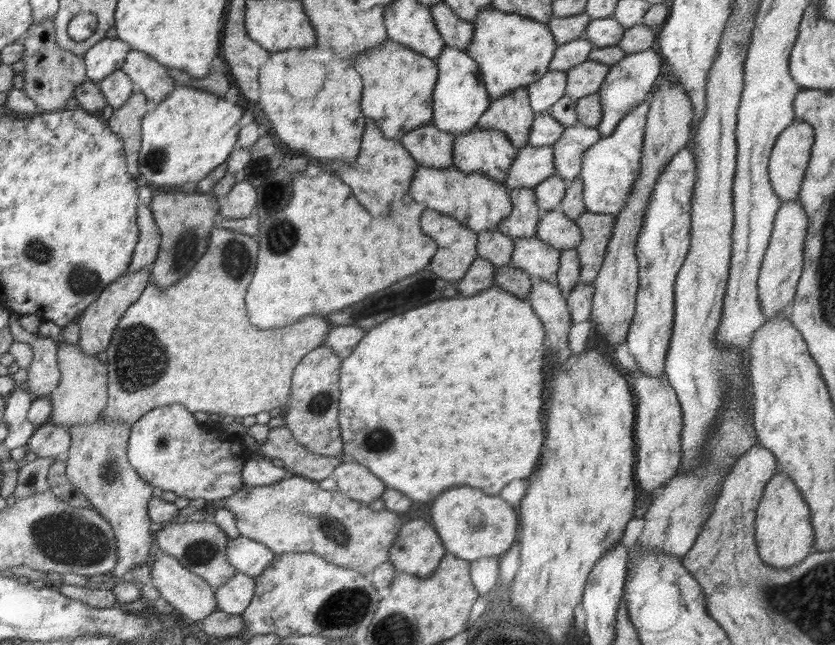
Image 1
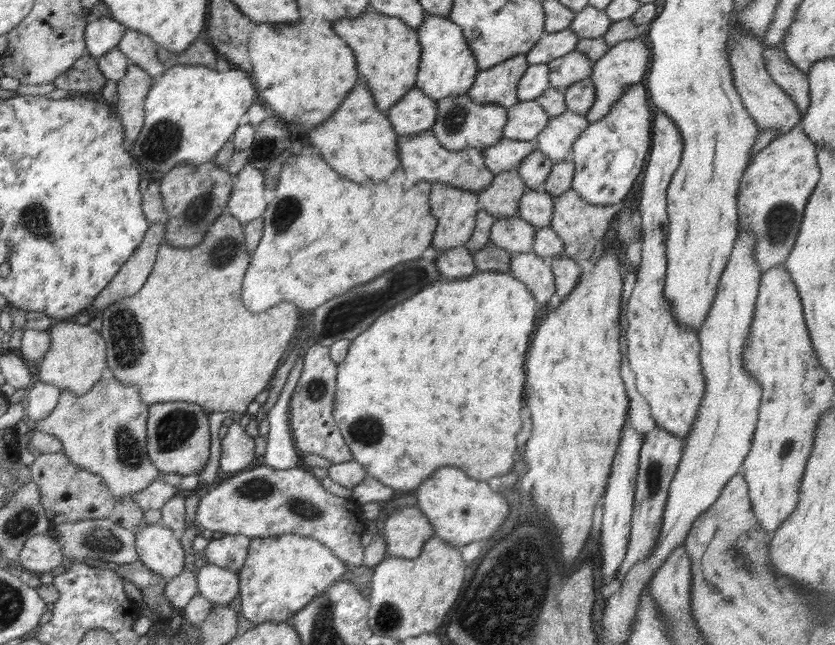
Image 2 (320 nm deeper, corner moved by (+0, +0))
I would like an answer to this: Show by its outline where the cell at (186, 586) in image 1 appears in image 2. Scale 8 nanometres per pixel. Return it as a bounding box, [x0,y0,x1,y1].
[135,522,184,580]

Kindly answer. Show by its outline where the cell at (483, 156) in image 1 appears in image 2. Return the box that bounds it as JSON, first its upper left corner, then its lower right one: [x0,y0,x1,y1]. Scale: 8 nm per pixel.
[431,93,508,151]

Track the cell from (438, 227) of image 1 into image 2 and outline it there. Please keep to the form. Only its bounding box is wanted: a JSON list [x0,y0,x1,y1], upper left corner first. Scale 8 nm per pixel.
[429,183,478,251]

